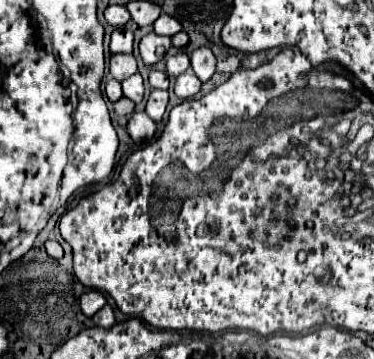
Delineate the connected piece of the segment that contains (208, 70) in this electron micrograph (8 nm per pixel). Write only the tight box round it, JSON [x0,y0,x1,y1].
[190,48,216,82]

